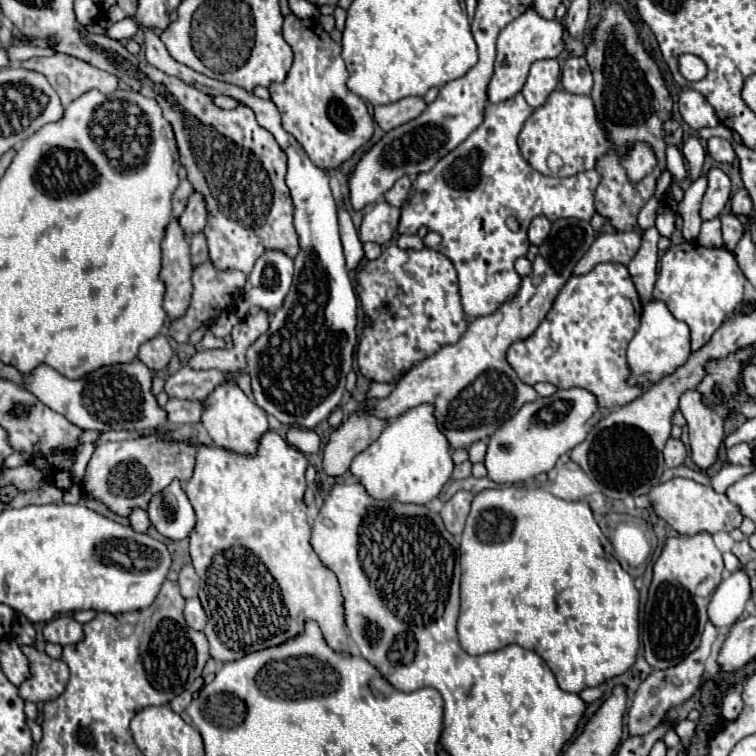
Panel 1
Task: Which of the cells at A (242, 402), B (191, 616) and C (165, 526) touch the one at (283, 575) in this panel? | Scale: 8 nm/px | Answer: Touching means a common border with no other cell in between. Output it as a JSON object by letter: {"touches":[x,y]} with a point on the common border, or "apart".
{"A":{"touches":[241,453]},"B":{"touches":[204,611]},"C":{"touches":[193,509]}}

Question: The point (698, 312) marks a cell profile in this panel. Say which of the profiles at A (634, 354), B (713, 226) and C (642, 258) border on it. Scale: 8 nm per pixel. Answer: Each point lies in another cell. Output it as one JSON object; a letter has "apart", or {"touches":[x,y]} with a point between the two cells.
{"A":{"touches":[677,319]},"B":{"touches":[707,247]},"C":{"touches":[655,282]}}

